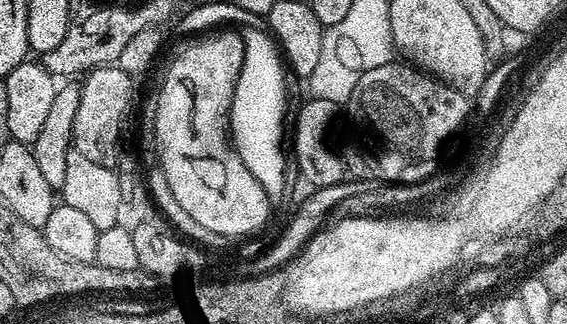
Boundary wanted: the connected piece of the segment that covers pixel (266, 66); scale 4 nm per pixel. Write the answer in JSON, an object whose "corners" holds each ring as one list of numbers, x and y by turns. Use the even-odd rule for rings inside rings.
{"corners":[[266,30,263,31,246,31,242,32,243,37,243,68,239,74,239,79,235,82,235,92,231,98,231,109,229,112,229,131,233,136,233,146,238,151,239,156,243,159,243,164,257,177,257,181,265,188,268,196,275,197,278,193,279,184,283,179,283,71,285,72,285,63,281,58,281,52,272,36]]}

